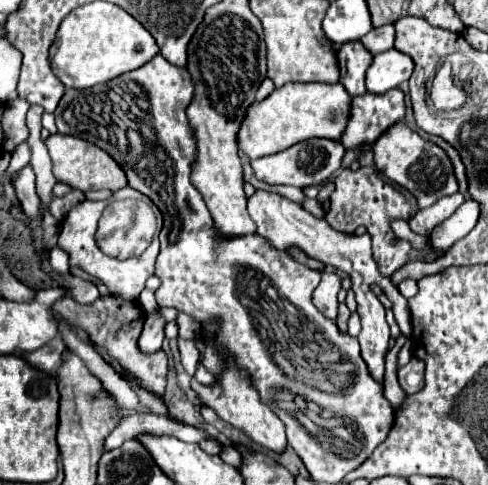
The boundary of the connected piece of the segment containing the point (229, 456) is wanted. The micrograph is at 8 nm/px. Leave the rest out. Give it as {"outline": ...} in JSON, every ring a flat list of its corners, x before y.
{"outline":[[221,443,221,453,219,453,219,457,221,457,225,463,233,465,233,467,239,467,239,465,241,465,241,455,239,455,239,451,237,451,233,445,223,445,223,443]]}

